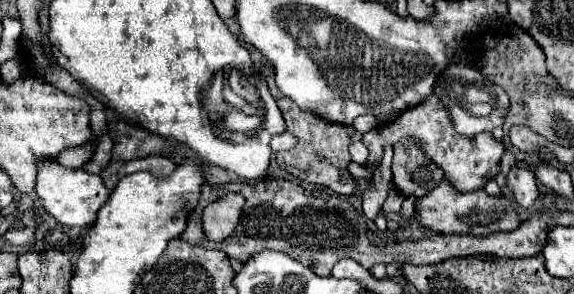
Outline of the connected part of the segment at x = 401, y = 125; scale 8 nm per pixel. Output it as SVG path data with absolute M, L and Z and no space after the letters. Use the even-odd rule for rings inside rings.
M435 96L419 102L413 108L403 110L389 126L379 124L371 132L363 134L363 142L369 148L367 166L375 166L375 164L381 162L385 142L395 144L395 140L401 140L405 136L423 142L425 144L425 154L429 158L433 158L433 162L439 164L439 168L443 168L445 178L449 178L449 182L453 182L453 186L461 192L479 190L489 182L489 178L495 178L499 174L499 162L501 162L501 154L505 152L505 146L501 142L495 142L489 132L479 134L473 140L459 136L453 130L453 124L451 124L451 118L449 118L445 106Z

